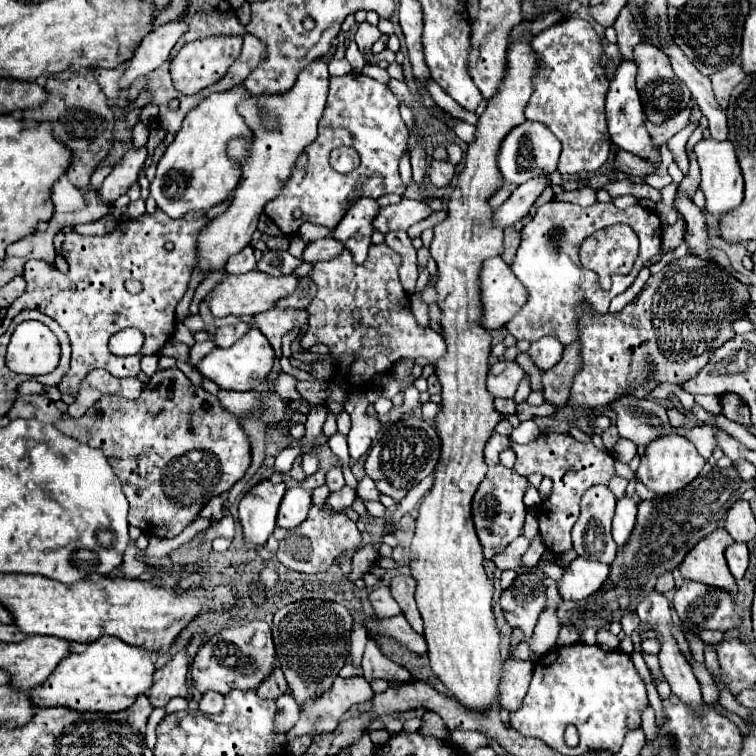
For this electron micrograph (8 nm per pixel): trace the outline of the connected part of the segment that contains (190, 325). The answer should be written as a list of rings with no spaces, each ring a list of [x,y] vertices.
[[[189,315],[185,321],[185,327],[191,331],[191,335],[195,335],[197,331],[207,331],[207,323],[201,319],[201,315]]]

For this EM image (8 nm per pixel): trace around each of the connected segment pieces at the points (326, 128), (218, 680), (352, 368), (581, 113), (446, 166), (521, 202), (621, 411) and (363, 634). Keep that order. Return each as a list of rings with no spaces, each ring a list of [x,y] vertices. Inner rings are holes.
[[[353,73],[331,77],[327,105],[319,121],[319,137],[305,149],[307,167],[301,171],[301,161],[299,169],[295,165],[293,177],[283,193],[265,205],[265,213],[285,235],[295,235],[305,221],[333,229],[361,197],[379,199],[387,193],[403,195],[405,185],[399,177],[399,159],[407,149],[407,139],[409,131],[399,115],[399,101],[385,83]],[[341,145],[353,147],[359,153],[361,163],[351,173],[337,173],[329,165],[329,153]],[[295,209],[303,211],[301,219],[293,219]]]
[[[253,621],[245,627],[223,629],[211,641],[207,641],[199,649],[191,673],[193,673],[193,685],[199,693],[217,691],[221,695],[227,695],[233,689],[241,689],[241,691],[257,689],[271,675],[275,667],[277,667],[277,659],[275,659],[271,629],[265,621]]]
[[[371,245],[369,255],[363,265],[355,265],[351,253],[345,249],[337,257],[329,261],[317,261],[309,273],[309,279],[317,285],[317,295],[309,303],[309,331],[301,339],[301,349],[307,351],[313,345],[327,345],[331,351],[331,357],[337,359],[335,363],[335,385],[339,385],[345,393],[351,391],[369,391],[377,387],[375,377],[391,373],[393,363],[399,359],[417,359],[425,357],[429,363],[435,363],[439,357],[445,353],[445,341],[437,331],[431,331],[427,327],[421,327],[413,313],[411,313],[411,299],[407,291],[403,289],[399,281],[399,267],[401,267],[401,257],[383,245]]]
[[[567,17],[565,21],[555,23],[539,33],[533,39],[533,49],[541,63],[533,79],[535,91],[525,107],[525,117],[529,121],[547,125],[561,141],[563,151],[557,167],[561,175],[599,171],[611,153],[611,139],[605,119],[605,95],[609,89],[609,79],[605,67],[601,65],[601,37],[591,29],[591,25],[587,25],[587,21]]]
[[[433,159],[431,161],[431,167],[429,167],[429,181],[435,185],[435,187],[445,187],[451,183],[455,175],[455,167],[449,163],[449,161],[437,161]]]
[[[535,177],[535,179],[519,185],[513,191],[513,195],[499,209],[495,209],[493,223],[507,227],[507,225],[515,225],[517,221],[521,221],[529,213],[531,205],[543,193],[545,187],[547,187],[547,177]]]
[[[625,395],[615,399],[609,407],[617,413],[619,435],[635,445],[649,445],[653,439],[673,431],[667,419],[667,409],[657,401]]]
[[[353,625],[353,633],[351,633],[351,659],[355,665],[361,663],[361,655],[363,655],[363,649],[365,649],[365,643],[367,643],[367,631],[359,625]]]

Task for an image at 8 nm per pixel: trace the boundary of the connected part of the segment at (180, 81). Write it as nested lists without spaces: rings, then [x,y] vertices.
[[[207,37],[205,41],[187,43],[171,61],[171,77],[173,77],[175,89],[179,93],[193,95],[217,83],[227,73],[231,63],[239,57],[241,43],[243,43],[243,37]]]

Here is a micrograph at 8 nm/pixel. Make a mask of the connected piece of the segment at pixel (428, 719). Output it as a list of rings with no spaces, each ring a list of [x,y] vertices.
[[[425,711],[425,715],[423,715],[423,725],[421,725],[419,733],[425,733],[425,735],[431,735],[431,737],[441,737],[441,739],[445,739],[447,733],[449,733],[449,729],[447,729],[445,721],[443,721],[437,713]]]

